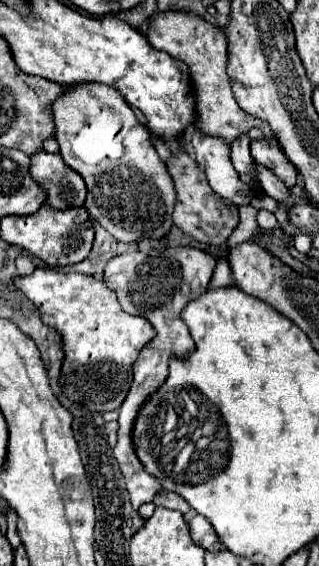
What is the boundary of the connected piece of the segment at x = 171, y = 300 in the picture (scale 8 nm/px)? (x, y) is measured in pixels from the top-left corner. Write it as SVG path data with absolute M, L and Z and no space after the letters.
M153 246L147 252L133 250L133 252L125 252L111 258L103 272L103 282L107 288L111 288L117 294L121 308L129 314L147 318L157 332L157 336L151 340L151 344L147 344L141 350L139 358L133 364L133 384L125 402L119 408L119 440L113 450L113 456L119 462L121 474L127 484L127 492L131 496L131 504L135 510L141 504L151 502L153 496L161 492L163 488L159 488L159 482L155 480L155 476L145 472L145 468L139 464L135 450L131 448L131 424L135 422L137 408L141 408L147 396L151 396L167 378L167 364L171 354L187 356L189 352L195 350L189 328L181 320L181 310L187 306L191 298L197 298L199 294L207 290L213 270L215 270L215 258L207 254L205 250Z

